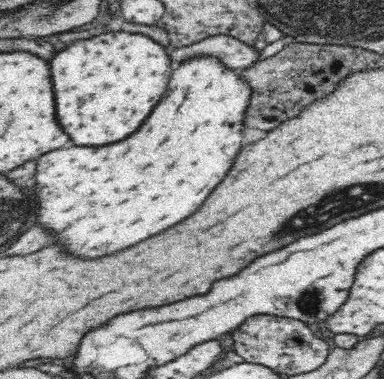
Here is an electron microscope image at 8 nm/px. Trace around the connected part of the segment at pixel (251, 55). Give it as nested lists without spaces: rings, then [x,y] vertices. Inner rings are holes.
[[[227,35],[211,36],[189,46],[170,48],[168,54],[171,54],[171,60],[175,62],[173,66],[193,57],[209,55],[219,58],[227,67],[238,71],[249,68],[259,60],[259,52],[253,45],[249,46]]]

